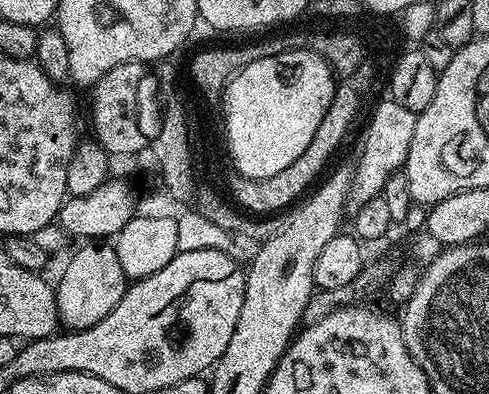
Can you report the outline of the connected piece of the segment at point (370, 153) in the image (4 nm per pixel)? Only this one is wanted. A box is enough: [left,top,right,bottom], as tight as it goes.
[349,98,417,206]

